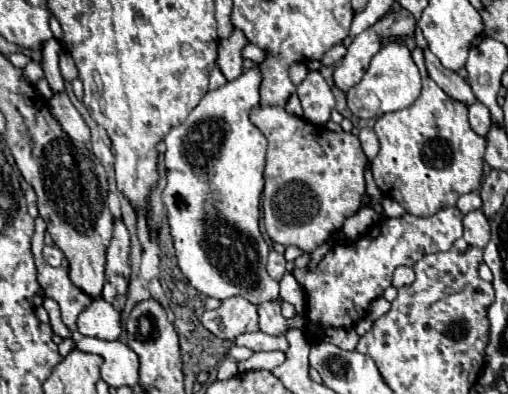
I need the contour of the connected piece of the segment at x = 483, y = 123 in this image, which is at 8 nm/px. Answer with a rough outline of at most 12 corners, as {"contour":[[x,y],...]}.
{"contour":[[484,104],[468,108],[468,120],[478,136],[486,136],[492,120]]}

